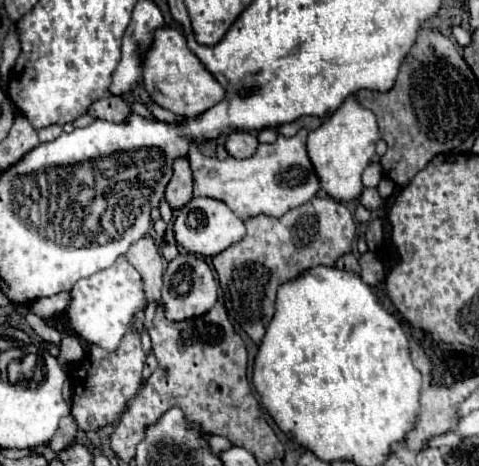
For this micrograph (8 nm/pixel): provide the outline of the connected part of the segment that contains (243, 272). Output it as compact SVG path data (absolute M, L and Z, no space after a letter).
M316 195L302 207L284 213L284 217L276 219L256 215L246 219L244 225L248 229L246 237L224 249L224 253L218 253L212 263L218 273L230 317L240 323L256 345L260 345L274 315L278 287L310 267L334 265L340 255L350 251L356 235L356 223L344 203L330 195Z

